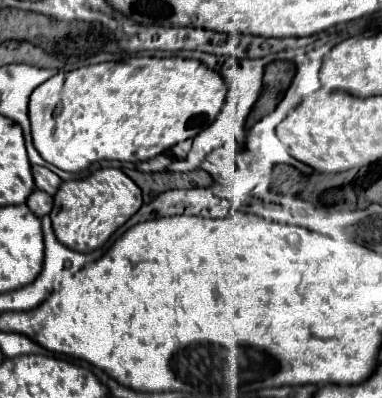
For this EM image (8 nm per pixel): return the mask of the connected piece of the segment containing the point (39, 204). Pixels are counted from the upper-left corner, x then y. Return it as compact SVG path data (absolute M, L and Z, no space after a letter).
M34 189L32 195L26 199L26 205L30 207L30 211L36 215L36 217L44 217L52 211L52 195L40 191L40 189Z

